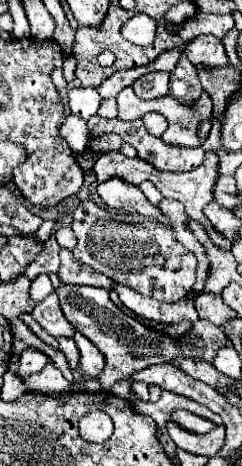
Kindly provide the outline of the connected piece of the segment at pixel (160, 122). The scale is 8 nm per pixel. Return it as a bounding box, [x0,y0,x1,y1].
[143,113,165,137]

